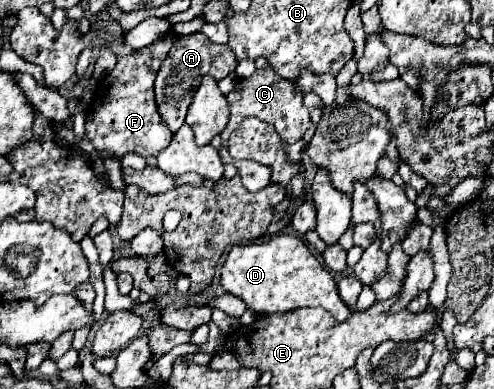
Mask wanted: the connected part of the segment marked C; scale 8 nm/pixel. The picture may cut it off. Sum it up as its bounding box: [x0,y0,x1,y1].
[220,66,310,162]

